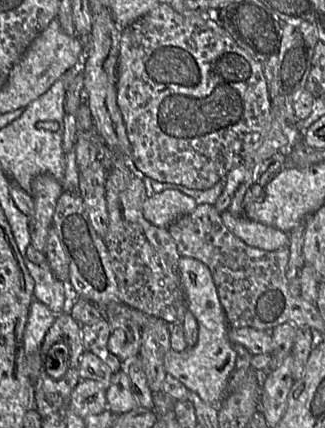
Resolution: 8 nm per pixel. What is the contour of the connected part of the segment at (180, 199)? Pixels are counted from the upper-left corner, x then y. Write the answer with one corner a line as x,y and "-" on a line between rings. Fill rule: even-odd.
168,189
148,196
143,204
143,213
151,224
167,228
177,218
194,211
197,205
192,197

